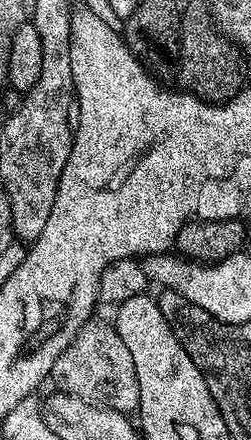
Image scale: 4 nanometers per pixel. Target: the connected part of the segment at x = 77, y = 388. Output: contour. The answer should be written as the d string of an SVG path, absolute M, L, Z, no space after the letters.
M85 321L84 326L70 340L66 352L58 356L50 378L56 381L57 391L72 394L83 402L94 402L98 406L109 406L112 410L132 412L140 405L138 376L134 360L130 357L130 348L122 344L115 325L111 321Z

